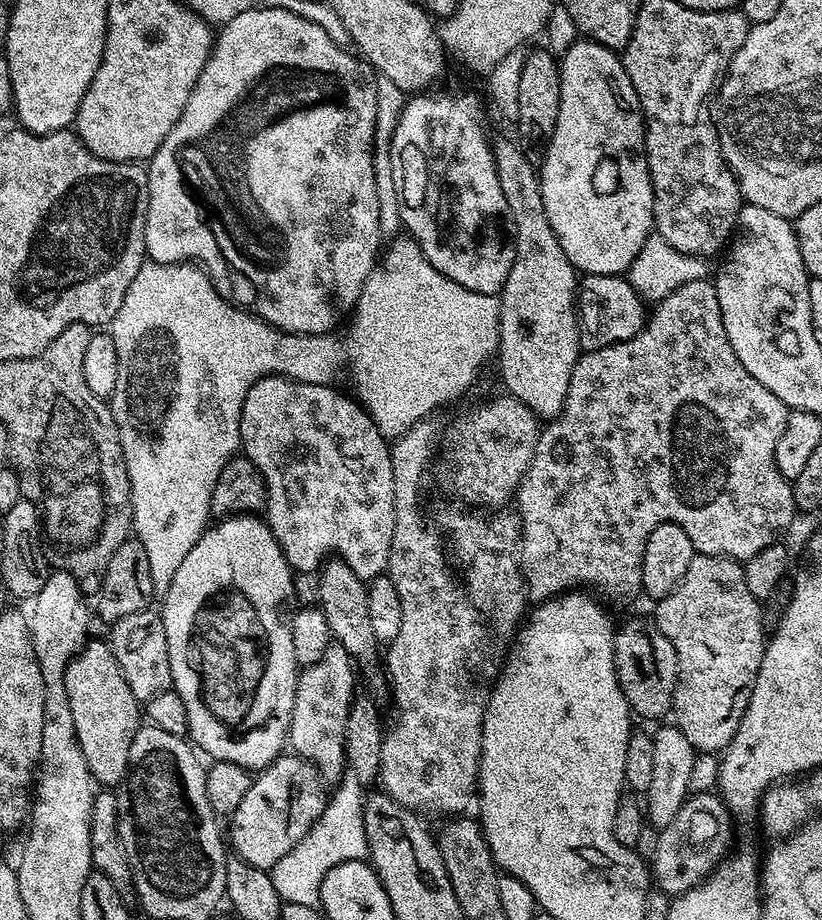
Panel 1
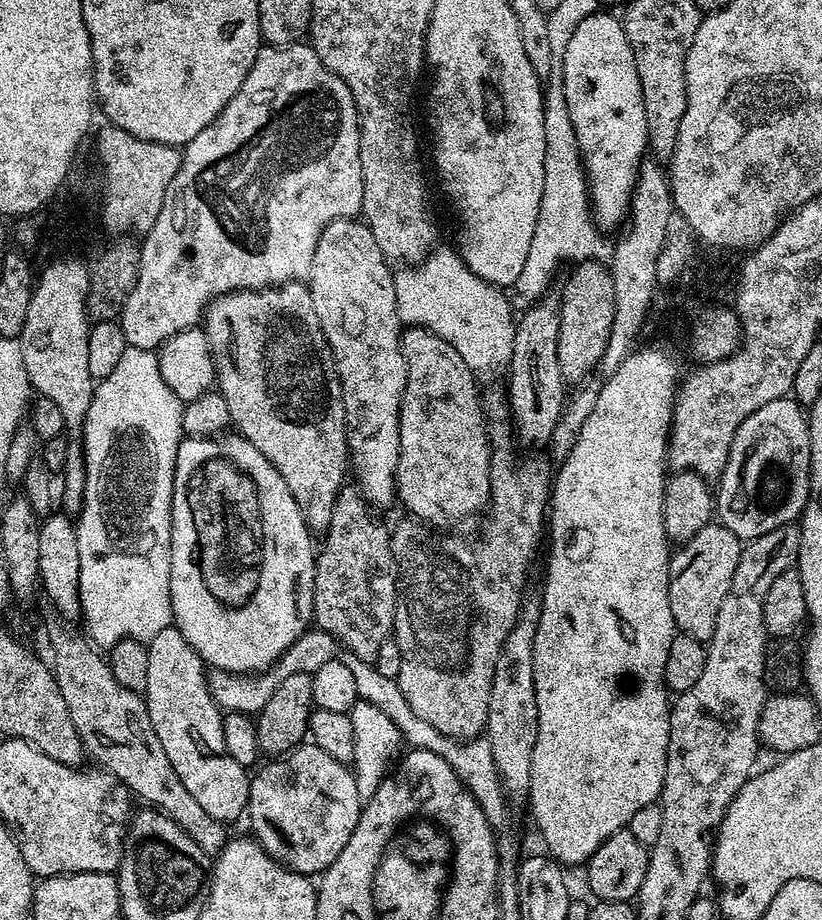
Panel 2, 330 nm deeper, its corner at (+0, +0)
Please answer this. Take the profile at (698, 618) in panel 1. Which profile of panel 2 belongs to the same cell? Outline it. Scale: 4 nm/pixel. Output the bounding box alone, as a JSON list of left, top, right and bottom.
[668,522,742,642]

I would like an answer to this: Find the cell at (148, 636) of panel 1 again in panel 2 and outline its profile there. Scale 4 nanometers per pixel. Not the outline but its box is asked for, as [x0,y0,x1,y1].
[206,630,338,714]

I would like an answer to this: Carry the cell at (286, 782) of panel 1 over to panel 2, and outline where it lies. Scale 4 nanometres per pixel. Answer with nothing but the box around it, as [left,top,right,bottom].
[246,742,362,876]

